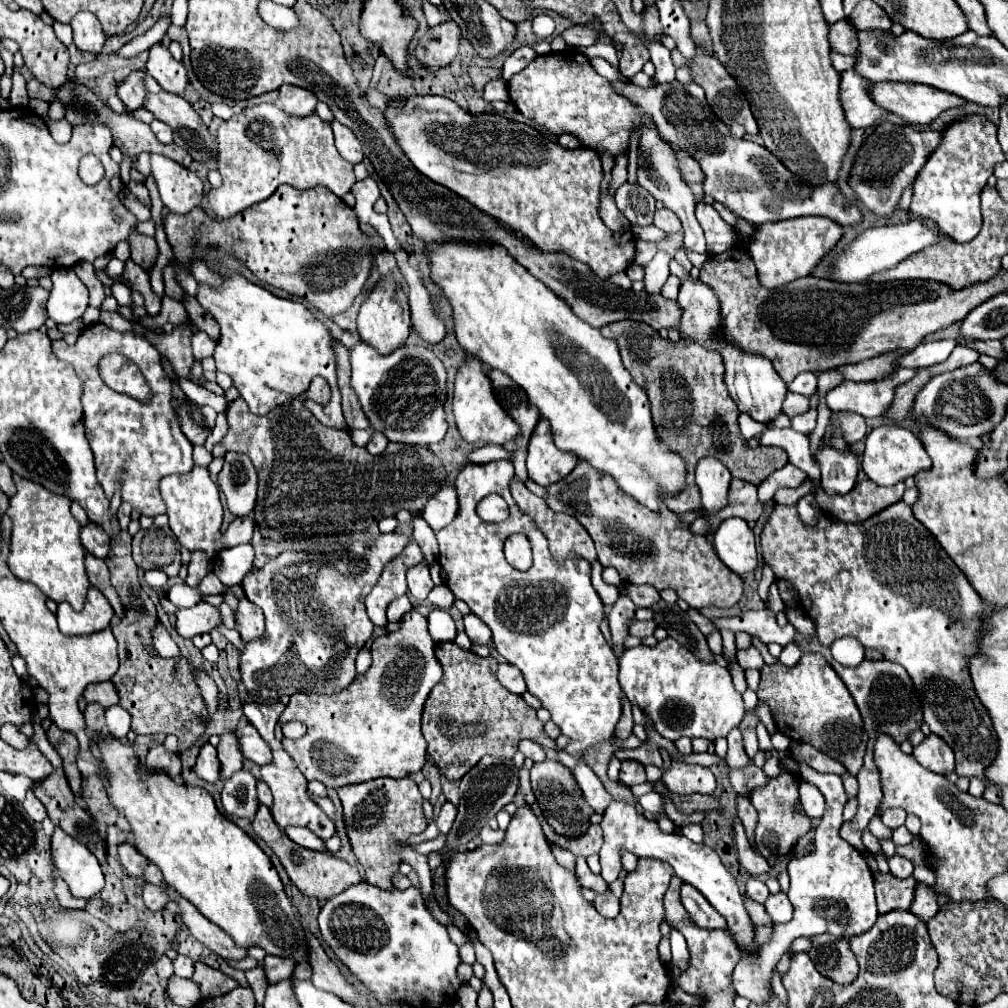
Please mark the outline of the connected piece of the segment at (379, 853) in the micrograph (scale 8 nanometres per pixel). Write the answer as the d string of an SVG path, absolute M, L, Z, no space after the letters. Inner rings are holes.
M412 777L404 779L372 779L366 783L346 785L336 789L342 809L346 833L352 845L352 851L360 865L366 871L366 881L380 889L394 889L392 875L398 871L400 857L390 851L390 841L406 845L410 835L418 835L426 829L428 821L422 811L422 795Z

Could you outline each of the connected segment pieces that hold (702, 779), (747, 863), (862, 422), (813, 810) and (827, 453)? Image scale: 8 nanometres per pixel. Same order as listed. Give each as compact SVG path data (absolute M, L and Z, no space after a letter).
M672 761L672 767L662 777L666 789L674 795L690 795L690 793L714 793L716 777L708 767L688 765Z
M734 819L734 839L738 843L738 857L740 857L740 865L752 875L752 877L760 877L766 873L772 873L772 867L768 865L768 861L750 847L746 835L744 835L744 827L740 823L740 819Z
M832 413L830 423L838 423L844 429L844 439L856 443L866 435L866 419L856 413Z
M800 779L800 801L802 801L802 807L804 807L808 817L820 819L824 815L824 797L822 797L822 793L816 789L816 785L812 785L804 779Z
M818 447L814 453L822 471L822 487L828 495L846 495L856 485L858 459L854 453L840 453L830 447Z

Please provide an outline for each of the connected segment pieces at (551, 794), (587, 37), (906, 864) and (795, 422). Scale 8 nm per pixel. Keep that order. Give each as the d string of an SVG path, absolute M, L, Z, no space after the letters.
M544 761L534 763L532 769L532 789L536 795L536 801L548 821L548 825L562 837L568 837L568 833L580 833L584 835L590 827L590 815L594 809L584 801L584 795L580 793L580 787L576 785L576 779L572 777L572 771L556 761Z
M574 25L574 27L566 29L562 35L570 47L582 47L582 45L588 47L598 41L598 33L588 27L582 27L582 25Z
M894 855L894 857L886 857L886 861L888 861L890 873L892 873L894 877L904 879L904 877L910 877L912 871L914 871L914 863L912 863L910 859L906 859L906 857Z
M816 392L810 397L810 408L811 410L796 415L791 419L791 428L795 431L801 431L807 436L810 436L816 427L817 422L817 406L819 404L819 394Z

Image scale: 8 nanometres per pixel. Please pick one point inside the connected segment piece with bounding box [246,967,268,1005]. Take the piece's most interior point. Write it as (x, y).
(256, 978)

